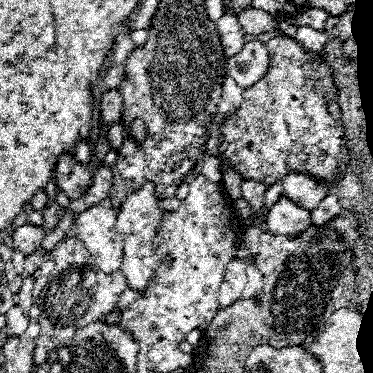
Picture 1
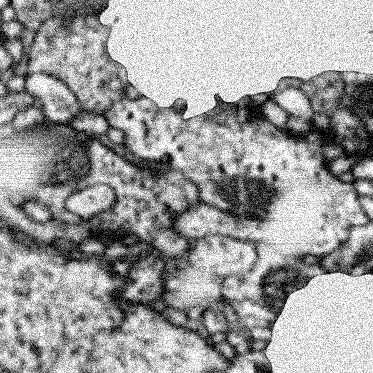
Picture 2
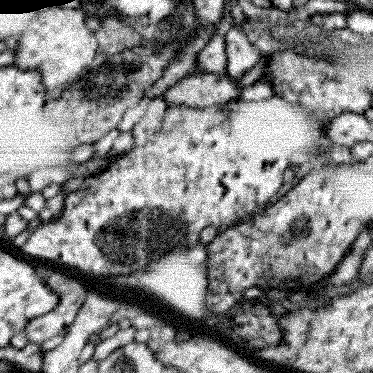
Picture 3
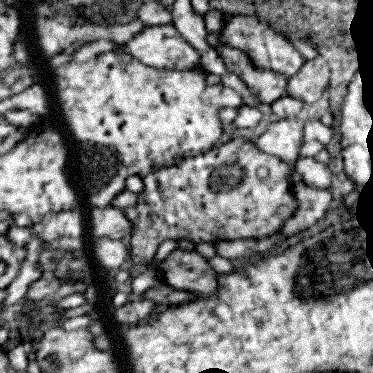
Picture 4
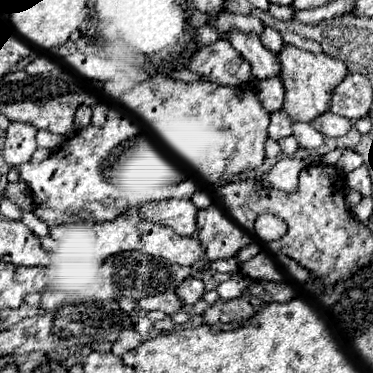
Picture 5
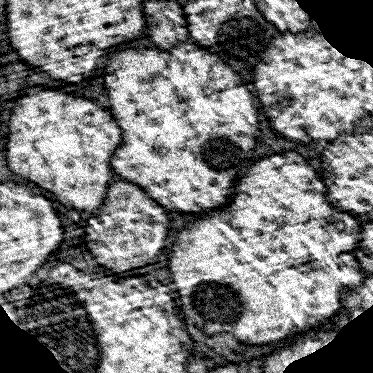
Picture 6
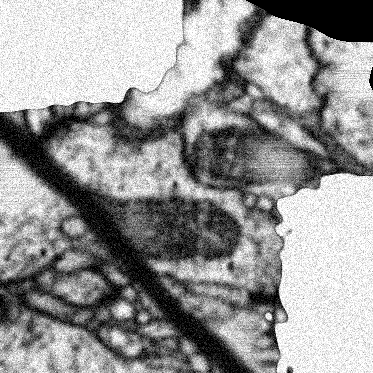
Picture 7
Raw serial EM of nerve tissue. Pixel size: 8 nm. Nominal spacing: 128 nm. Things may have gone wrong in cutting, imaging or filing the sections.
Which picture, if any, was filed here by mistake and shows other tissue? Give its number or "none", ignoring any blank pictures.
6

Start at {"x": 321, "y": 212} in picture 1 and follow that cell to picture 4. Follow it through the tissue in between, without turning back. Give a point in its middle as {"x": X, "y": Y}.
{"x": 153, "y": 14}

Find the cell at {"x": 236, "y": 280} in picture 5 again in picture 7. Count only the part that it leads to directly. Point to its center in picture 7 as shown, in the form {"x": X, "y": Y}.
{"x": 122, "y": 310}

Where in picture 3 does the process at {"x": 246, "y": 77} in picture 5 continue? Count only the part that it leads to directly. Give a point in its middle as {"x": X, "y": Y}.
{"x": 214, "y": 90}

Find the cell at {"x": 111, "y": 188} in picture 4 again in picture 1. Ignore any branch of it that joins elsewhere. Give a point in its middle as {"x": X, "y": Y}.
{"x": 199, "y": 240}

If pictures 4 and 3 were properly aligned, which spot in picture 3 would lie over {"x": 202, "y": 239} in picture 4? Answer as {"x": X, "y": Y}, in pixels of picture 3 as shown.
{"x": 281, "y": 290}

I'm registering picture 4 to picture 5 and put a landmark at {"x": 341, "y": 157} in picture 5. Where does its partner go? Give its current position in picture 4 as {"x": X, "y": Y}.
{"x": 300, "y": 142}

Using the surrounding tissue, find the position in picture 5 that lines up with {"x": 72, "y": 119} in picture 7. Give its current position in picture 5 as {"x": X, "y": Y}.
{"x": 250, "y": 78}

